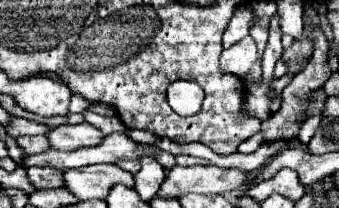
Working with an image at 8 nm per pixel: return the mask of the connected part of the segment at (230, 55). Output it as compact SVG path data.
M245 37L239 43L235 43L233 47L225 49L221 55L221 71L225 73L233 73L239 79L245 79L247 73L251 71L251 67L259 61L259 51L257 45L253 41L253 37Z

